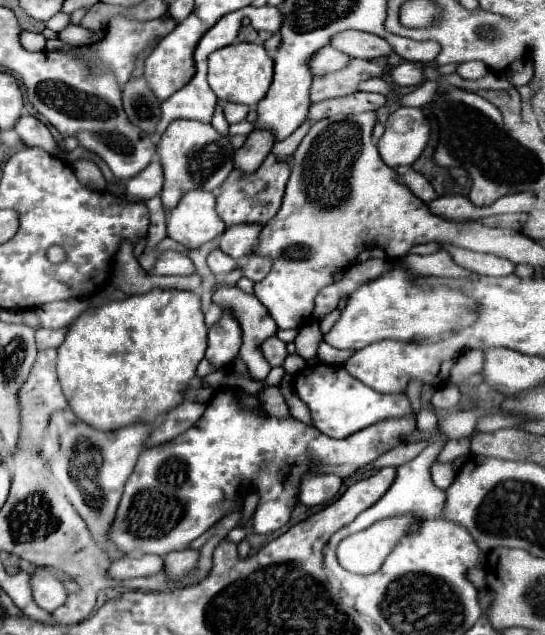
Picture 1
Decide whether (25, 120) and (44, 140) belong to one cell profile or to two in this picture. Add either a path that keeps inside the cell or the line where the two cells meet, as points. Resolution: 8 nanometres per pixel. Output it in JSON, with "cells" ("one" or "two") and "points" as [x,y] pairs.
{"cells":"one","points":[[30,134]]}

